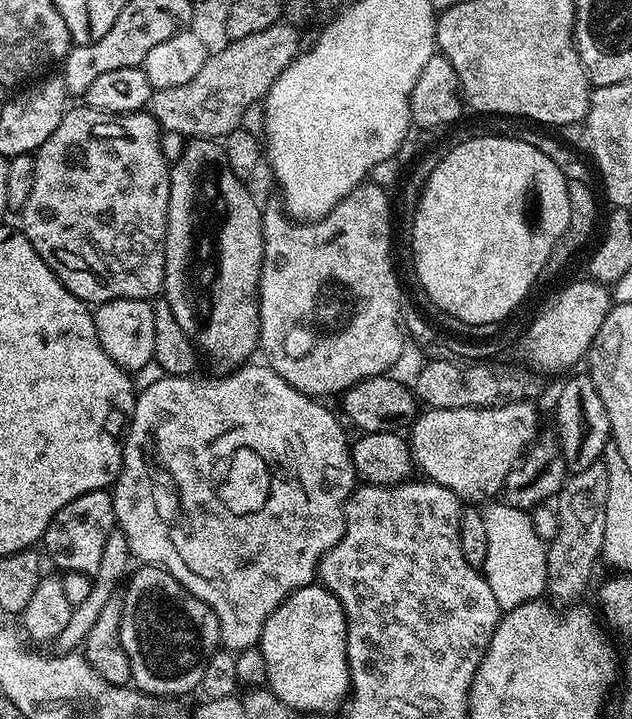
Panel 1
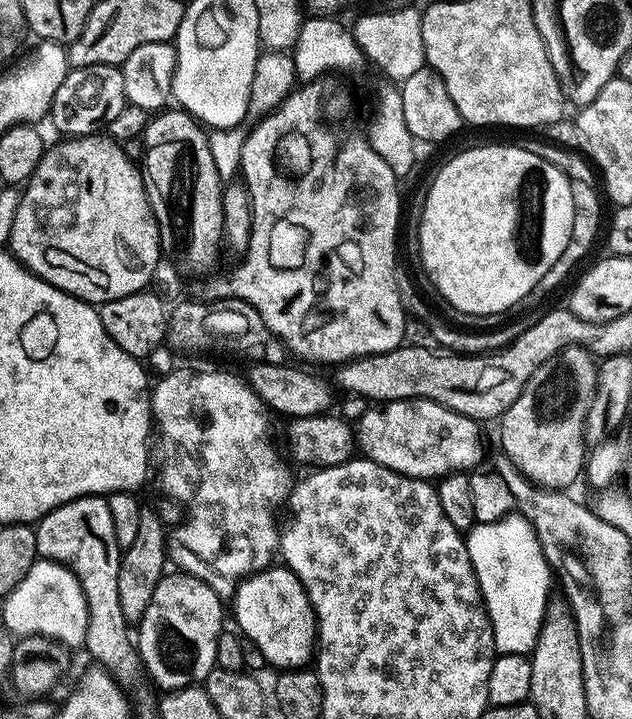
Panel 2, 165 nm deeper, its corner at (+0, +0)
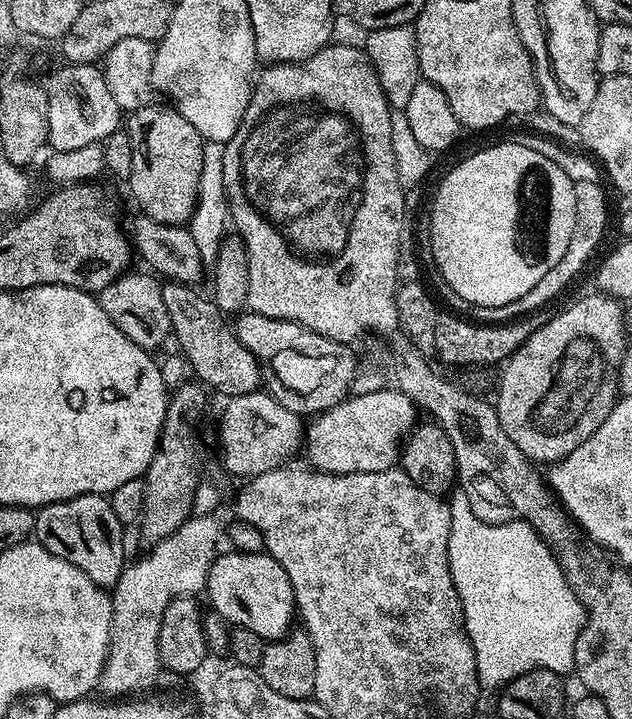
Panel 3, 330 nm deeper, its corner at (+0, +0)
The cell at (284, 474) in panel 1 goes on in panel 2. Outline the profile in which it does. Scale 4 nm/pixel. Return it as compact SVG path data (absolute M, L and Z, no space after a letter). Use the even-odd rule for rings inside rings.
M177 370L168 376L159 377L155 381L154 387L150 392L152 402L152 418L155 431L160 432L160 476L164 479L164 488L177 500L184 504L188 511L188 521L180 524L176 529L171 529L170 535L166 540L166 552L177 569L181 572L189 572L191 576L197 576L202 582L212 585L212 589L221 597L227 597L233 591L234 582L239 582L252 575L253 572L263 572L265 568L273 563L272 552L280 547L281 533L276 532L276 520L272 517L272 496L280 496L284 491L289 491L288 468L280 461L280 456L276 453L276 448L272 445L272 440L268 437L268 416L266 405L261 400L255 389L247 379L239 380L232 372L183 372Z

